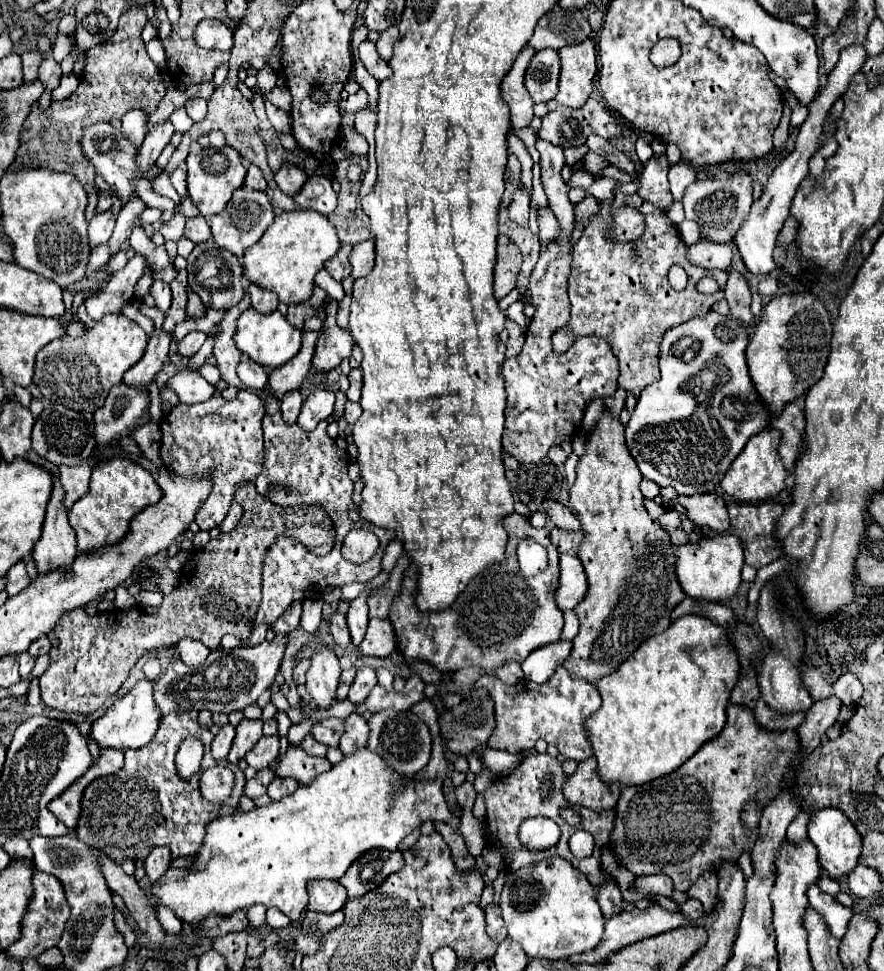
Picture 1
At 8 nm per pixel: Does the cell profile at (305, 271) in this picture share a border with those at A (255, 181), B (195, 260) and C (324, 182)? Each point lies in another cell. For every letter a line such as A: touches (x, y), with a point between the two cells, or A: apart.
A: apart
B: touches (242, 270)
C: touches (312, 209)

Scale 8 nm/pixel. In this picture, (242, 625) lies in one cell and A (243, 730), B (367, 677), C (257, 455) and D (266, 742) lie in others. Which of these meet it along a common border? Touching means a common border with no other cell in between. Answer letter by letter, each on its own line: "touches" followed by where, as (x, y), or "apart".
A: apart
B: apart
C: touches (238, 485)
D: apart

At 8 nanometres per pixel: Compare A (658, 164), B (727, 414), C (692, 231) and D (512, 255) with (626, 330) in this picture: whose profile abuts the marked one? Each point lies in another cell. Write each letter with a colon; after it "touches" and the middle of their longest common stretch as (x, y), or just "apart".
A: touches (650, 202)
B: touches (659, 349)
C: touches (681, 236)
D: apart

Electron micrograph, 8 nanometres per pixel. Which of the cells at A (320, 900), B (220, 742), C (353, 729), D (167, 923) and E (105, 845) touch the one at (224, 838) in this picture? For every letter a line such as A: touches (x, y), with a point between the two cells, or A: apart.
A: touches (315, 879)
B: apart
C: touches (356, 751)
D: touches (171, 911)
E: touches (204, 833)

